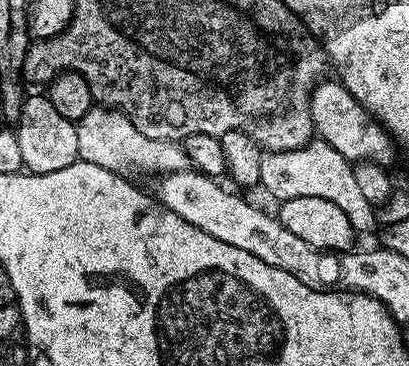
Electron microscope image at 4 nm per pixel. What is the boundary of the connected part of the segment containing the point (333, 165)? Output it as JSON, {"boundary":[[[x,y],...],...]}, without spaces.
{"boundary":[[[314,138],[303,147],[289,151],[265,152],[260,162],[260,185],[277,200],[291,197],[319,197],[335,202],[347,214],[356,233],[371,231],[376,222],[375,206],[367,201],[357,185],[353,164],[329,143]]]}

